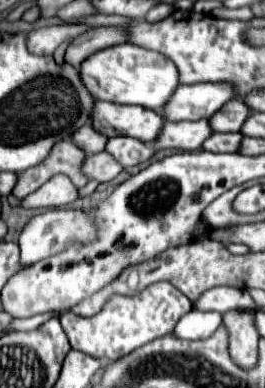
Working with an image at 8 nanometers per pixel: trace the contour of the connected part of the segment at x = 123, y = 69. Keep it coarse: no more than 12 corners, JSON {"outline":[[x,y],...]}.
{"outline":[[131,43],[79,73],[93,99],[153,111],[179,85],[171,59]]}

